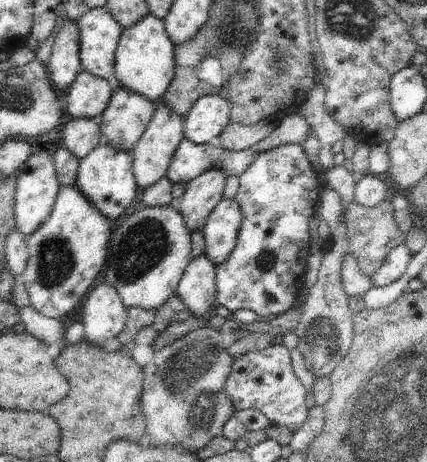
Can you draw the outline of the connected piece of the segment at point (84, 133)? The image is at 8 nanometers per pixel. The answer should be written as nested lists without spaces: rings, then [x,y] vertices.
[[[72,118],[60,129],[64,133],[63,146],[79,161],[87,157],[101,143],[102,131],[98,119]]]

